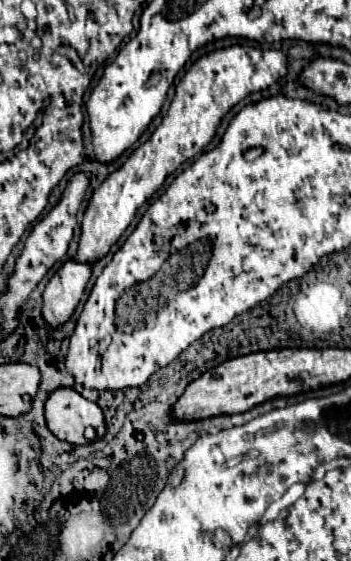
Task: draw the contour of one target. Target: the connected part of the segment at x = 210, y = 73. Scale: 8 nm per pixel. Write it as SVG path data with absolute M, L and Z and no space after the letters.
M235 44L197 58L179 80L169 110L149 140L135 148L125 164L109 174L93 192L81 224L81 240L75 258L79 262L95 262L103 258L131 224L137 208L159 190L169 174L173 174L185 160L199 154L203 146L211 142L225 112L229 112L231 106L245 96L259 92L287 76L287 72L287 56L281 50L261 50Z

